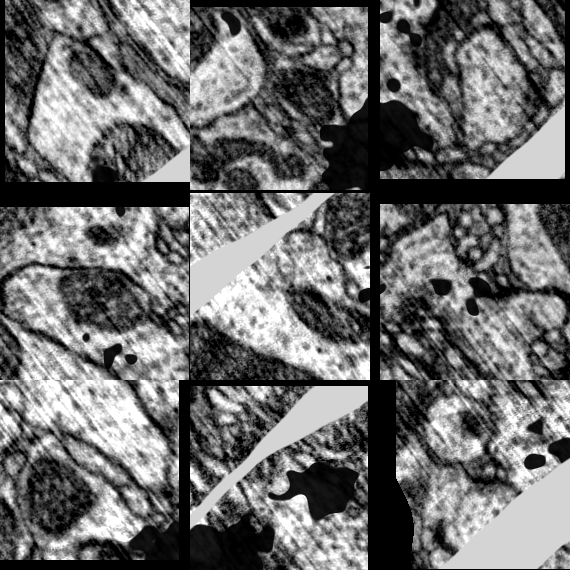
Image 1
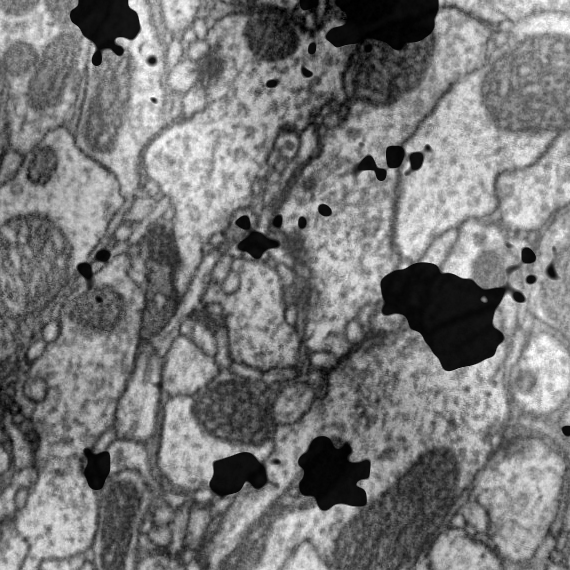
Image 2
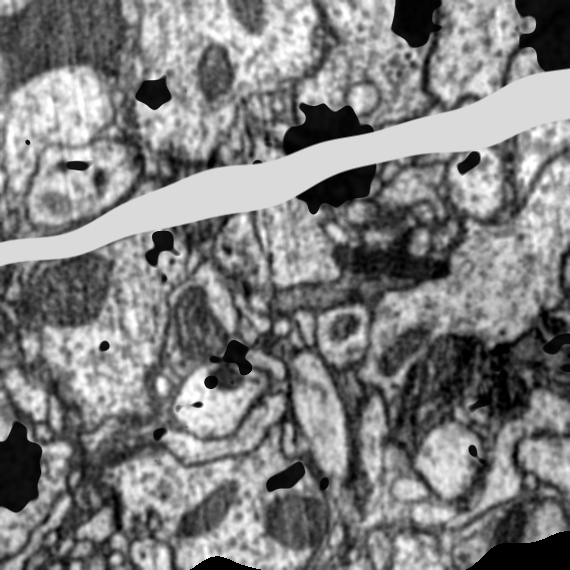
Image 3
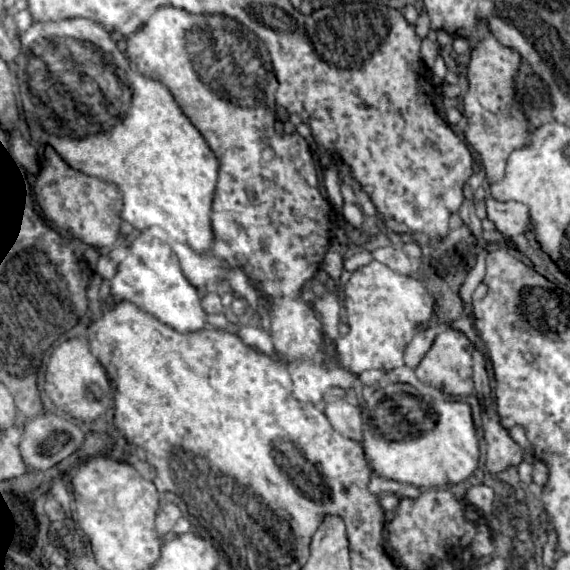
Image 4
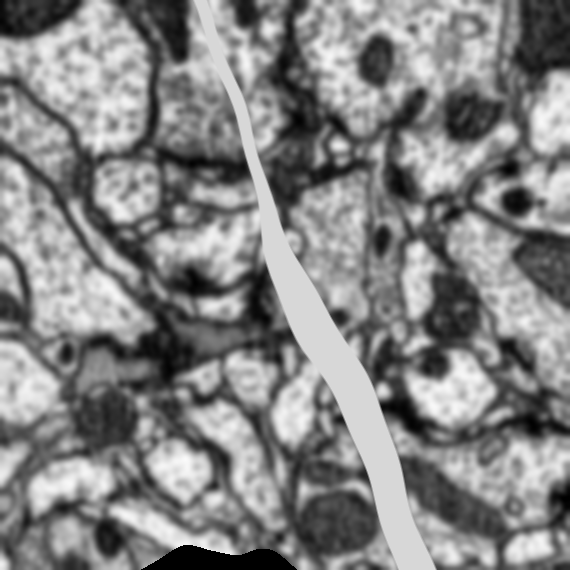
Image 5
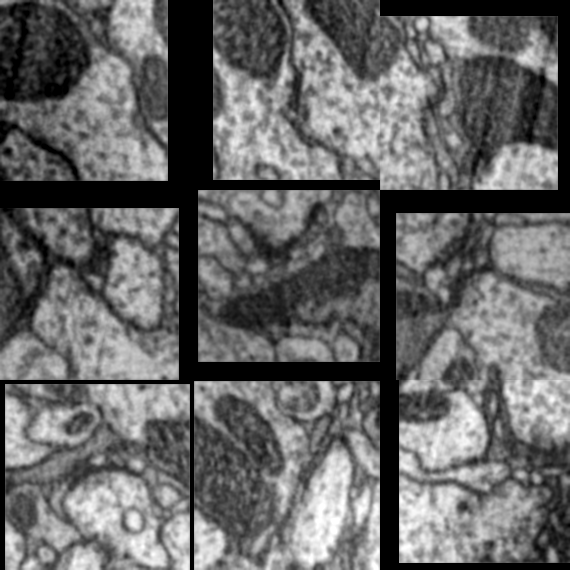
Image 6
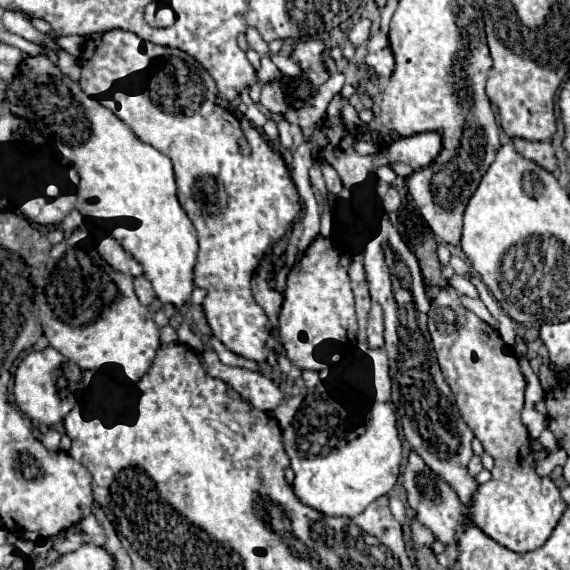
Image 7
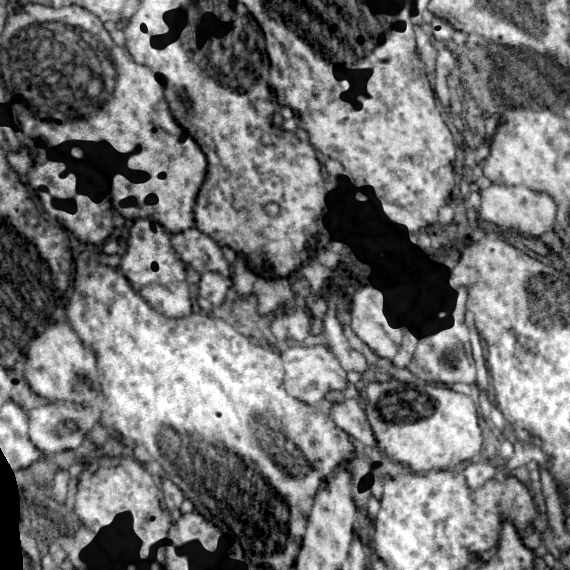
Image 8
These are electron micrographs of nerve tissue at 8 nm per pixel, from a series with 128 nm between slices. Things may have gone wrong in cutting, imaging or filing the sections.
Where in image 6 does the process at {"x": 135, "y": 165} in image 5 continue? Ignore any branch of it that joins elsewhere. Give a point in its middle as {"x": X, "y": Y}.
{"x": 133, "y": 288}

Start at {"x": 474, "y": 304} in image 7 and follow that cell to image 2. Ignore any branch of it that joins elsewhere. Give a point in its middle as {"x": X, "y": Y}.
{"x": 50, "y": 332}

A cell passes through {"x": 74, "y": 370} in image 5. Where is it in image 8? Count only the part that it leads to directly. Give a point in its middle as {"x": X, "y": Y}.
{"x": 55, "y": 428}

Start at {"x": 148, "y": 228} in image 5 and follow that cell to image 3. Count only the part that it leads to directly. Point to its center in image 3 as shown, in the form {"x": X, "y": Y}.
{"x": 504, "y": 275}

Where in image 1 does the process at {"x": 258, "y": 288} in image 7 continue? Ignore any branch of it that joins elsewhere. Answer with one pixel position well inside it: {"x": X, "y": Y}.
{"x": 451, "y": 90}

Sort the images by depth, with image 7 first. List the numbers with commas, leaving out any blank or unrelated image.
7, 1, 2, 4, 8, 6, 3, 5

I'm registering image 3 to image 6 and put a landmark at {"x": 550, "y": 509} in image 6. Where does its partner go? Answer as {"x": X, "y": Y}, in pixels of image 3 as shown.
{"x": 126, "y": 490}

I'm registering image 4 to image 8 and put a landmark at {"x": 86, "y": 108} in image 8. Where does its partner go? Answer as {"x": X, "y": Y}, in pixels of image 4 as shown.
{"x": 93, "y": 115}

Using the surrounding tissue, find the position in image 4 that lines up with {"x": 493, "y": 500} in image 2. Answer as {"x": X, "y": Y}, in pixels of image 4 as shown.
{"x": 137, "y": 514}

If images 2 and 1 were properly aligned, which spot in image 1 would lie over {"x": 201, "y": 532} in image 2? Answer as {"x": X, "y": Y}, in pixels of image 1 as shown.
{"x": 244, "y": 137}

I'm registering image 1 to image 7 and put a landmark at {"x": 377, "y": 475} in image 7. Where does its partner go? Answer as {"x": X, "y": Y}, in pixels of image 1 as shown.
{"x": 238, "y": 82}

